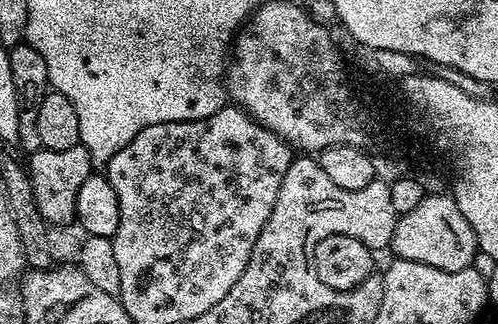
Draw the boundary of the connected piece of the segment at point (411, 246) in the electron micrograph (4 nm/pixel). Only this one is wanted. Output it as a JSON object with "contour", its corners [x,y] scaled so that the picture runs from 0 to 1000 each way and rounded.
{"contour":[[[861,596],[847,630],[801,664],[783,772],[793,793],[831,802],[839,815],[863,815],[863,827],[888,827],[896,840],[942,830],[960,781],[952,704],[936,691],[936,667],[928,667],[920,630],[898,596]]]}

